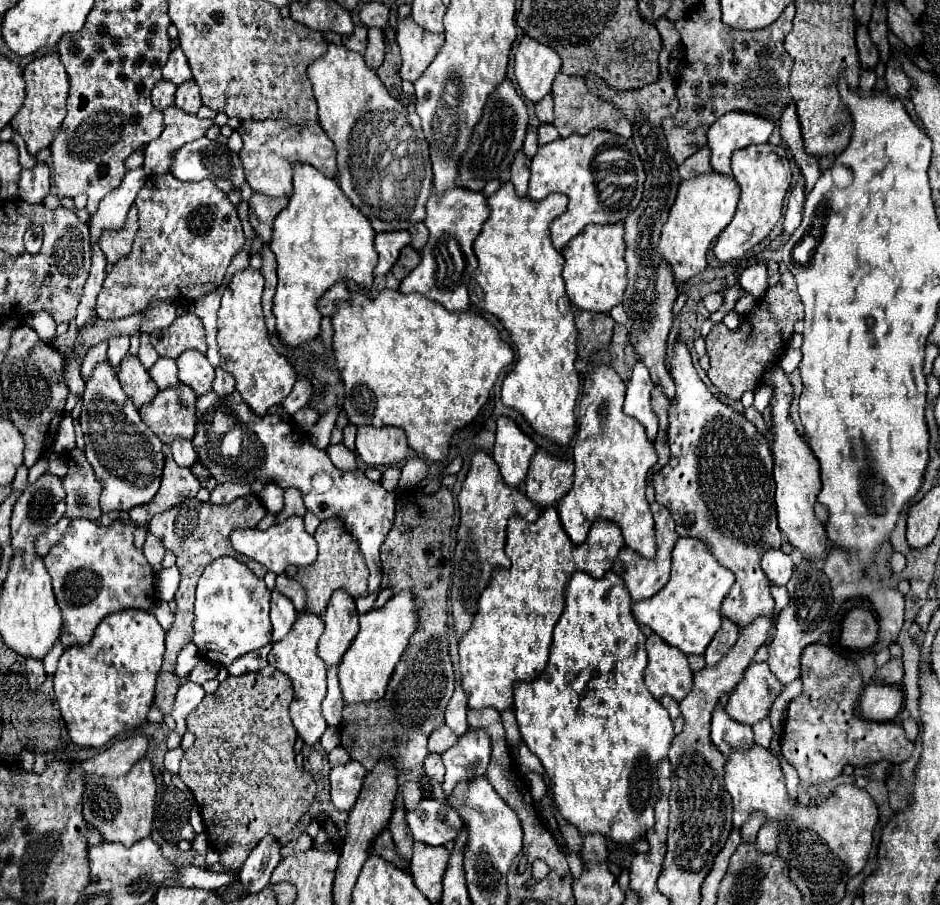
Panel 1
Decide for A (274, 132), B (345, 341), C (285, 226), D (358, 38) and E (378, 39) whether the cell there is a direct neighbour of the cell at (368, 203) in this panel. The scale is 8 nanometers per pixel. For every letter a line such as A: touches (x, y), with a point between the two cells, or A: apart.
A: touches (333, 146)
B: apart
C: touches (355, 207)
D: touches (352, 50)
E: touches (367, 65)

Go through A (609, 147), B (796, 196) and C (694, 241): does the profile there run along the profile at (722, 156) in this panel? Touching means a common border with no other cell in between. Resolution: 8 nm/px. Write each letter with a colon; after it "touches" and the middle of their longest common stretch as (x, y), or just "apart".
A: apart
B: apart
C: touches (720, 174)

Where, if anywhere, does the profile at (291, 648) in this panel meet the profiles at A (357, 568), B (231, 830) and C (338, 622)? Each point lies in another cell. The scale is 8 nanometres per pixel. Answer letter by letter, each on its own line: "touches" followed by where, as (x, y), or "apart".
A: touches (312, 613)
B: touches (292, 698)
C: touches (318, 642)

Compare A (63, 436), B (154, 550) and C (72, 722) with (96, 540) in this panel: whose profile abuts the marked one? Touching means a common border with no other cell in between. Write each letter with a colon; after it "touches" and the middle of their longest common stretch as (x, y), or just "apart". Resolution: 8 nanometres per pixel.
A: apart
B: touches (148, 561)
C: touches (103, 619)

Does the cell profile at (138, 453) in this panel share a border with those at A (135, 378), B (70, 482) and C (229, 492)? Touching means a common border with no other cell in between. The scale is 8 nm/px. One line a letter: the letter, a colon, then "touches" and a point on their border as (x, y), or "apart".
A: touches (125, 393)
B: touches (97, 478)
C: apart

